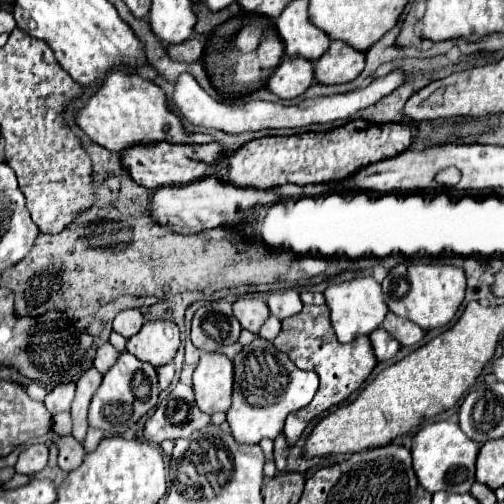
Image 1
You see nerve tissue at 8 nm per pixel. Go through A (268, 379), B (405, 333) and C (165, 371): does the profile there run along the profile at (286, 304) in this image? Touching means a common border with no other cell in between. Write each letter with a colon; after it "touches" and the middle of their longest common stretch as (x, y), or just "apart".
A: apart
B: apart
C: apart

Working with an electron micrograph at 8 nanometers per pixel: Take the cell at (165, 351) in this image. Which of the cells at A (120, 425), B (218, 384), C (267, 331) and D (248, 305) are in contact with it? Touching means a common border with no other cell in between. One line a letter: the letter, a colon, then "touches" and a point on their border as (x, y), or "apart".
A: touches (141, 360)
B: apart
C: apart
D: apart

